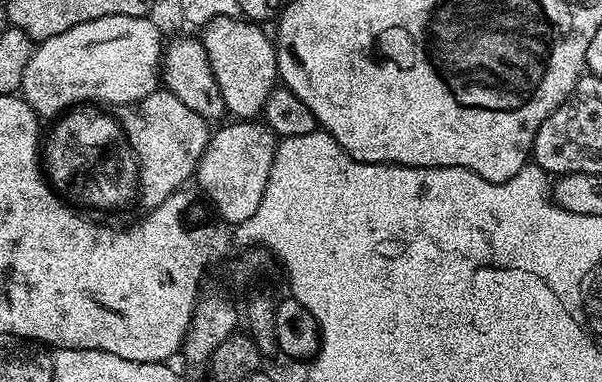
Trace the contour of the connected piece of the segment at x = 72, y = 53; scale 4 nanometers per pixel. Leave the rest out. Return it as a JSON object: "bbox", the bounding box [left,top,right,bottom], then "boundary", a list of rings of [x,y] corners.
{"bbox":[21,16,164,120],"boundary":[[[100,16],[100,20],[88,20],[88,24],[76,24],[76,28],[60,32],[60,36],[52,36],[37,43],[34,55],[28,60],[28,68],[24,68],[21,97],[26,99],[26,103],[42,120],[57,119],[63,112],[79,104],[111,102],[115,108],[121,108],[140,101],[160,86],[164,41],[162,42],[162,34],[158,31],[157,24],[150,21],[149,17]]]}

